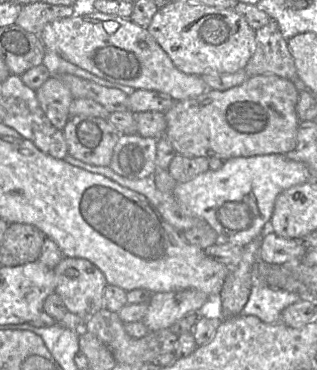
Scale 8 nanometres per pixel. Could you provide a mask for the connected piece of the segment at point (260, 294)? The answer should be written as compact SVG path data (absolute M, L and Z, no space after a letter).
M255 284L240 315L254 315L266 323L280 324L282 310L300 299L297 293Z

